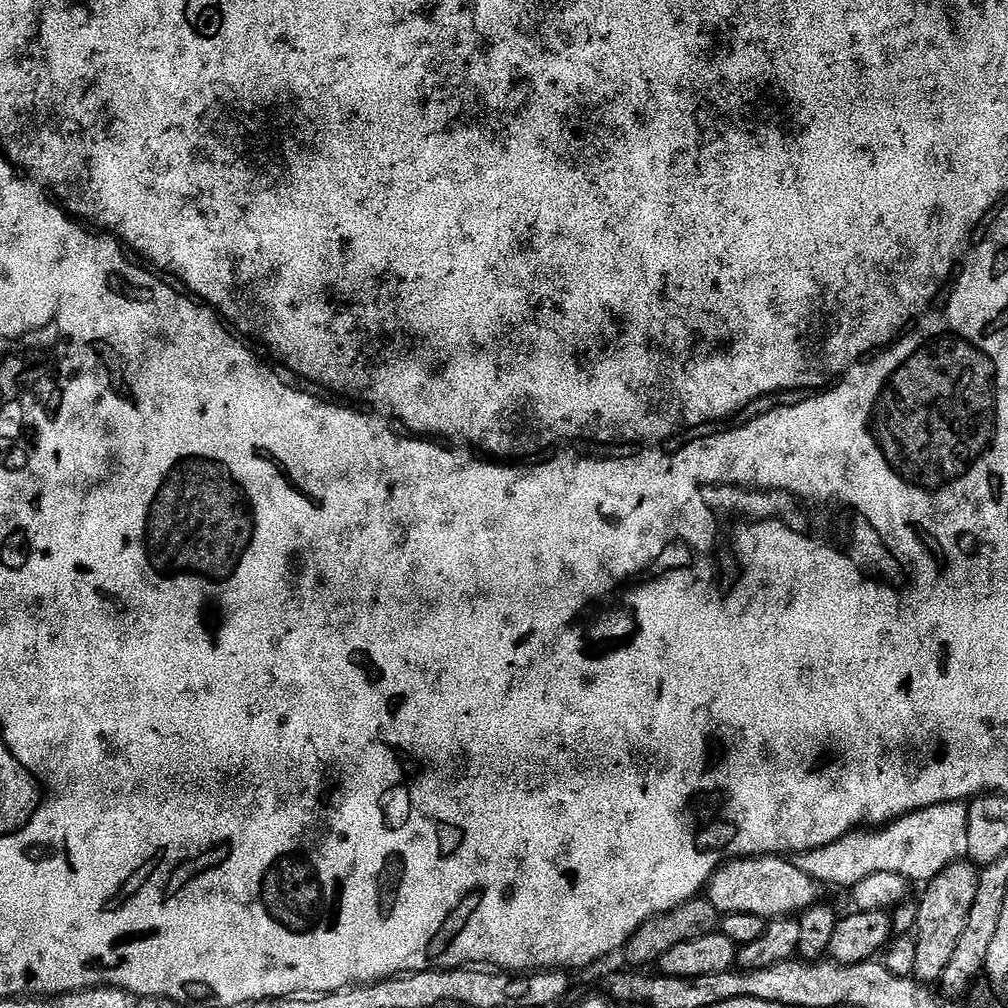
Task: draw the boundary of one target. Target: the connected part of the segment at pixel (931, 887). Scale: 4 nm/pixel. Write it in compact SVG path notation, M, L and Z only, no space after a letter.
M961 858L955 860L933 880L927 881L923 885L924 893L920 896L920 905L916 908L916 953L914 954L914 976L921 982L939 981L944 975L944 970L950 962L950 954L954 954L954 946L958 944L958 937L962 934L962 929L966 924L966 918L970 914L970 906L974 904L974 894L978 892L978 878L980 873L977 865Z

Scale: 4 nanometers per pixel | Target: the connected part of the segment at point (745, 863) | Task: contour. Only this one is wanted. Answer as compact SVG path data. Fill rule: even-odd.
M750 856L722 864L706 885L706 899L721 914L752 914L765 922L796 916L817 903L818 885L791 859Z

